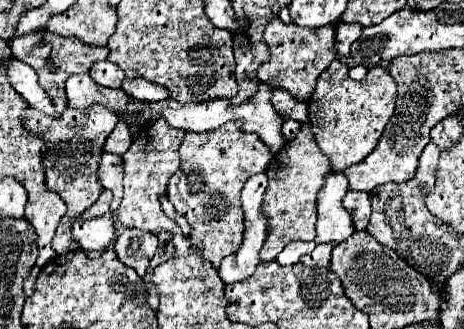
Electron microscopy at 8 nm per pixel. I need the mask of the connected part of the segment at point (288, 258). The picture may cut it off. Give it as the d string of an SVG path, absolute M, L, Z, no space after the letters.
M291 241L289 245L285 245L275 261L279 265L295 265L303 255L311 253L311 249L315 249L315 241Z

